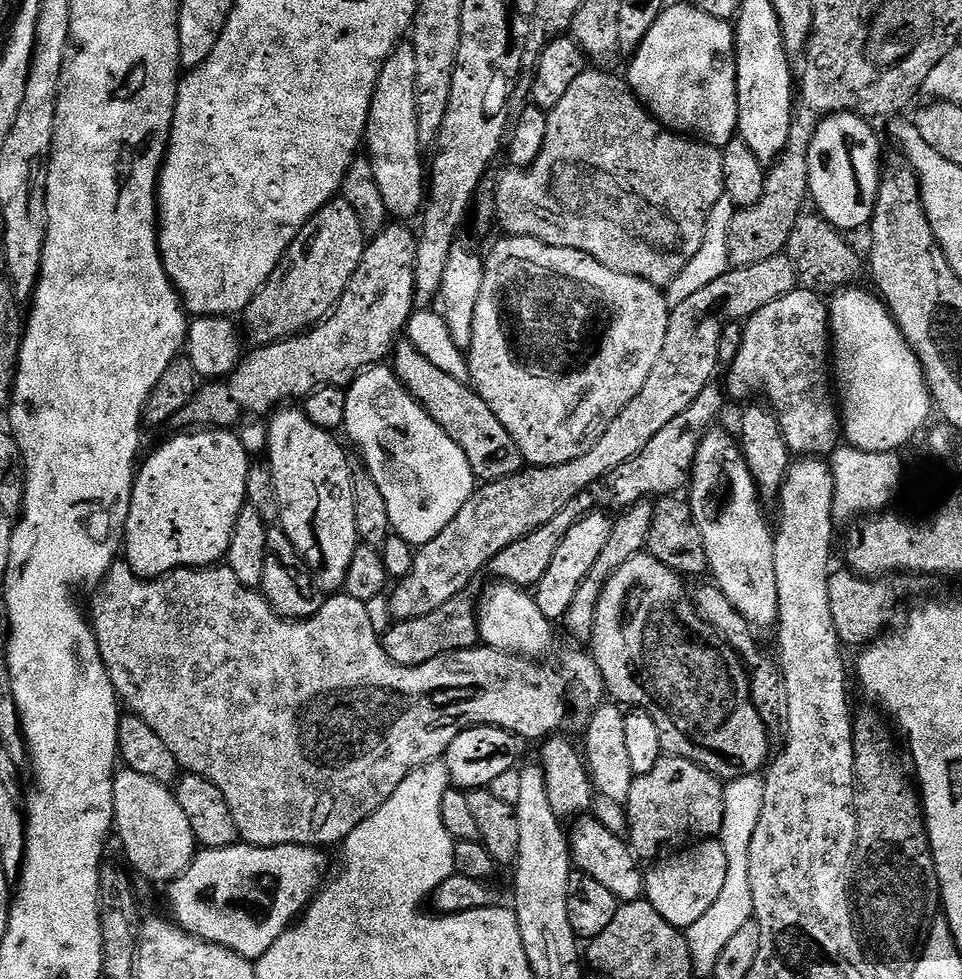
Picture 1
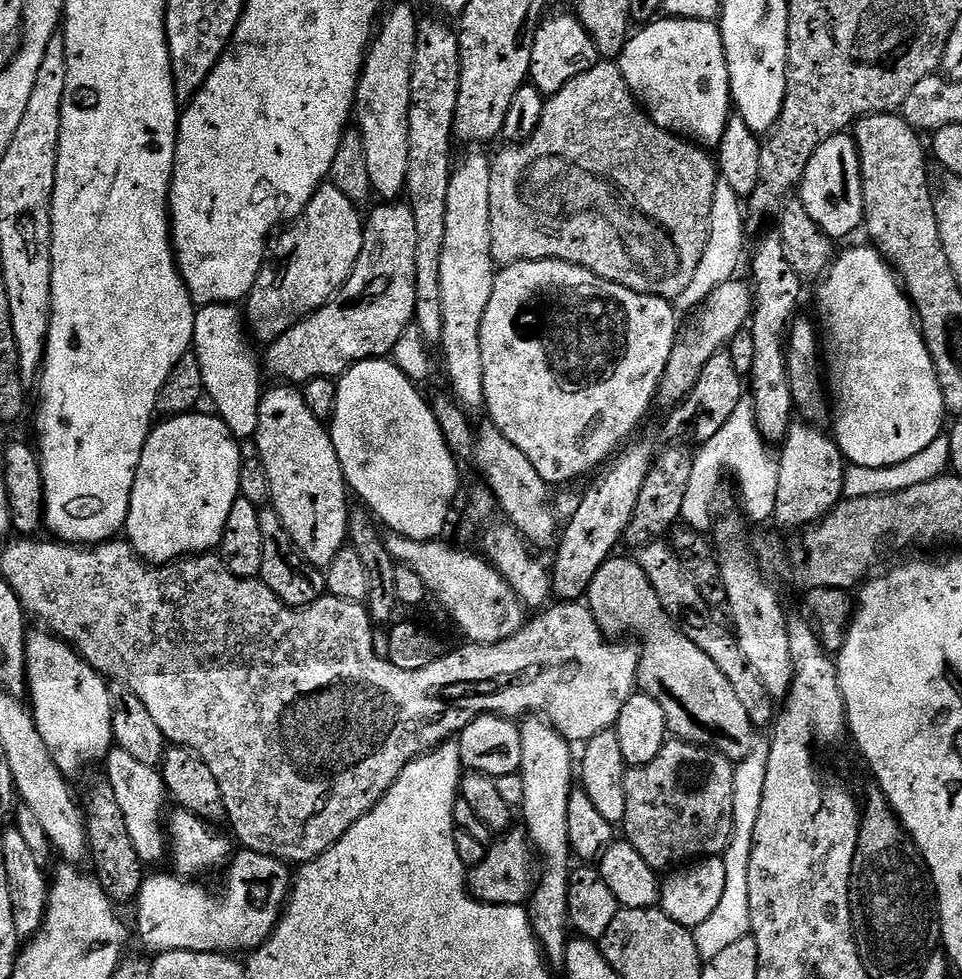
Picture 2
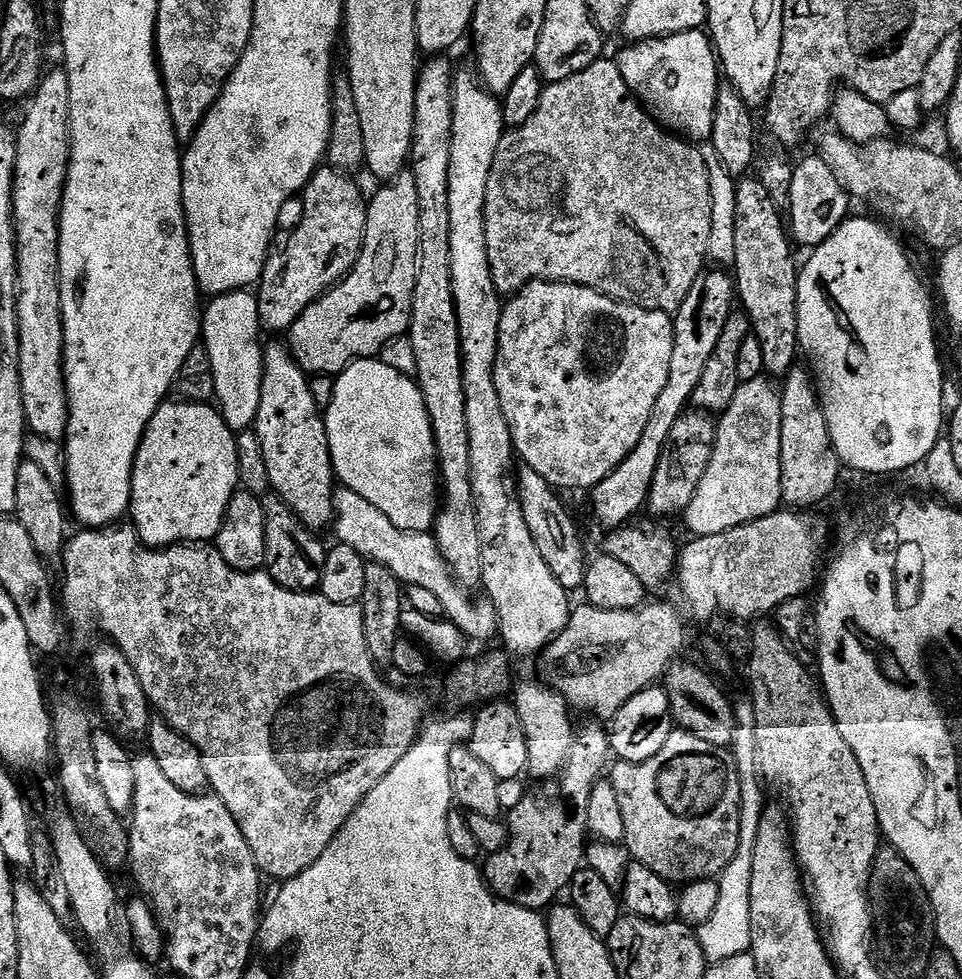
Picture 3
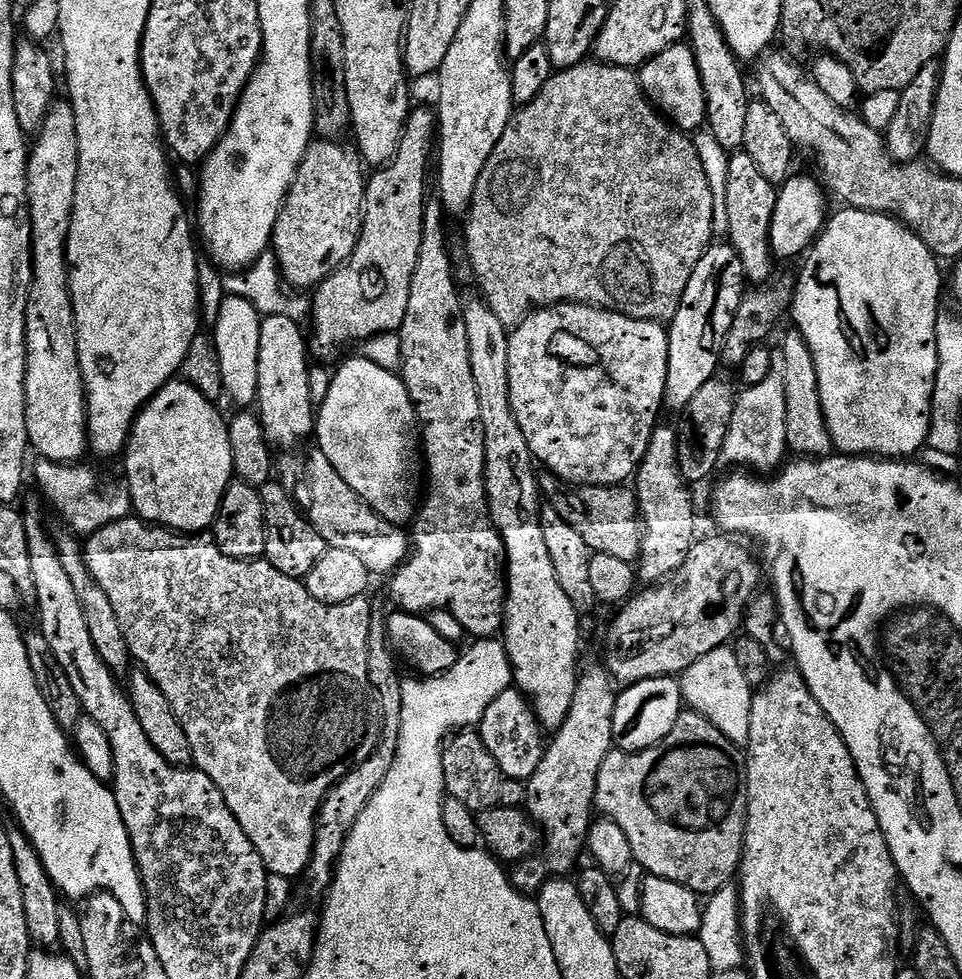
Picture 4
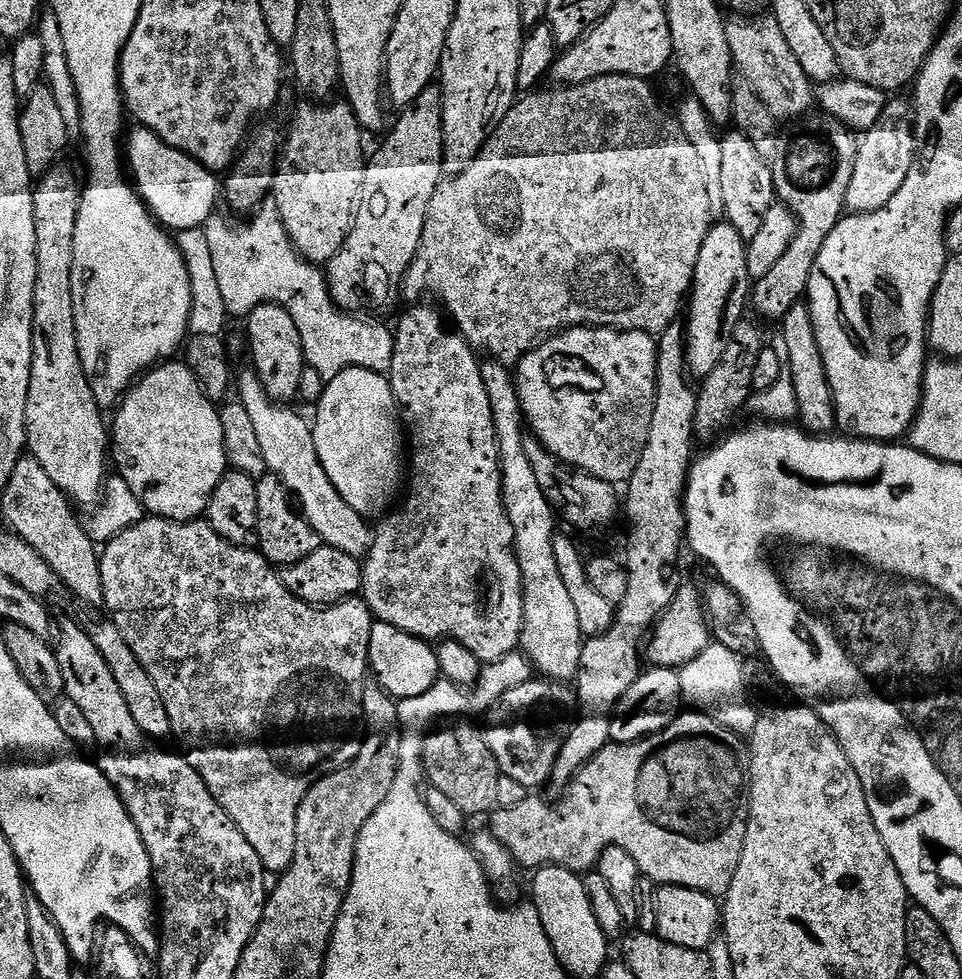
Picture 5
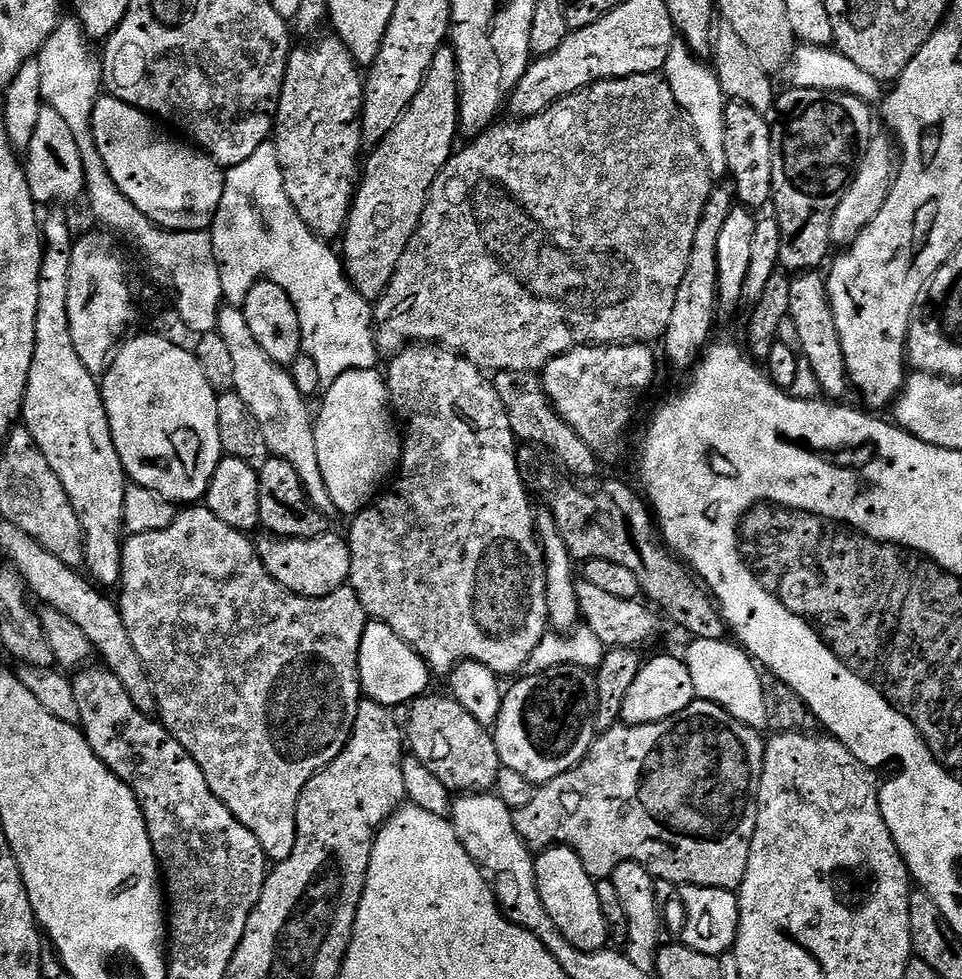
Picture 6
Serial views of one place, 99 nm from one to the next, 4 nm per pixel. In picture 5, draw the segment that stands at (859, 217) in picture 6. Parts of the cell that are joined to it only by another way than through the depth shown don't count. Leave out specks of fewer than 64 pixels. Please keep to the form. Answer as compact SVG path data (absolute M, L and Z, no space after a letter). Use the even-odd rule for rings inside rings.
M892 98L885 103L882 118L874 122L859 137L860 149L856 155L854 174L850 178L850 190L846 190L845 209L852 214L882 210L902 190L910 170L918 163L918 121L911 103Z

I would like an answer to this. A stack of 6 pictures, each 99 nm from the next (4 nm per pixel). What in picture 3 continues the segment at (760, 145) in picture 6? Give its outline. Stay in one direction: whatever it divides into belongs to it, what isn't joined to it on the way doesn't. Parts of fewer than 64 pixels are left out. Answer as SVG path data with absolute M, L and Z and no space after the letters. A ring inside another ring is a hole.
M748 174L737 183L736 186L736 205L734 206L734 283L738 293L738 300L743 311L748 313L748 320L752 323L751 335L758 338L758 343L762 345L762 362L764 363L765 373L772 378L783 378L787 376L788 372L797 367L798 360L796 360L796 352L798 356L798 349L800 348L800 339L798 338L798 290L796 289L796 277L798 275L798 260L792 257L792 248L794 249L793 241L790 239L789 229L780 221L782 216L781 209L777 208L774 200L770 198L769 191L763 186L763 182L755 175Z

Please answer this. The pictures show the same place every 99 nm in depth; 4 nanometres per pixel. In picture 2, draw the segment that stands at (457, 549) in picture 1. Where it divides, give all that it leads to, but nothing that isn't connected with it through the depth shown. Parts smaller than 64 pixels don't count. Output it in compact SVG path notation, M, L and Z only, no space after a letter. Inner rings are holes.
M734 278L714 290L704 303L696 308L696 320L690 321L685 328L683 325L682 331L676 337L676 345L660 383L659 403L668 404L667 406L681 404L694 390L706 362L710 362L714 354L725 351L740 329L751 321L754 293L747 281L739 280Z

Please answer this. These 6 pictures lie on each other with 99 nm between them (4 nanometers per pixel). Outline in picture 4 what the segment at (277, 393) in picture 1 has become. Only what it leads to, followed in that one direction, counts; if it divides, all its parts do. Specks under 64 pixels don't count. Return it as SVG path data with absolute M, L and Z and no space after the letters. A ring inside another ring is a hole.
M413 107L408 113L408 120L404 123L404 133L398 142L398 150L394 154L394 158L383 168L373 171L367 177L366 187L364 190L364 225L360 231L360 237L356 243L354 254L349 258L347 264L342 265L333 276L327 276L324 281L315 289L314 295L310 300L310 325L312 324L312 332L310 328L310 352L313 357L316 356L317 361L332 362L328 360L339 361L341 359L340 351L348 348L351 344L356 346L363 345L365 340L373 340L376 336L387 336L389 334L399 333L402 322L406 318L406 306L410 302L410 282L414 278L414 266L418 262L418 250L422 246L422 222L424 221L424 206L426 203L426 195L424 196L424 175L428 172L428 159L433 159L434 145L438 140L438 116L435 111L432 112L428 108Z

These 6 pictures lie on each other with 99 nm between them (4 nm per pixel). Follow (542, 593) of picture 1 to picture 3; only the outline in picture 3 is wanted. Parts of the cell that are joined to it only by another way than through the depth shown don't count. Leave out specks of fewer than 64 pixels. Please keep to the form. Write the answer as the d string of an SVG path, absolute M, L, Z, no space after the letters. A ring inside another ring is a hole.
M716 271L720 272L701 272L694 286L690 286L690 294L686 294L679 310L674 313L674 354L670 354L670 375L666 378L666 386L662 386L662 394L658 394L658 402L654 402L654 410L650 410L650 422L646 422L638 446L634 446L611 474L591 489L592 512L604 530L629 523L637 515L635 512L645 507L648 491L654 482L654 470L658 470L658 458L666 438L670 438L670 429L692 404L694 390L702 380L702 370L706 370L706 362L710 362L710 354L714 354L714 346L718 346L722 326L726 326L728 316L734 310L738 293L733 277L724 273L727 271Z

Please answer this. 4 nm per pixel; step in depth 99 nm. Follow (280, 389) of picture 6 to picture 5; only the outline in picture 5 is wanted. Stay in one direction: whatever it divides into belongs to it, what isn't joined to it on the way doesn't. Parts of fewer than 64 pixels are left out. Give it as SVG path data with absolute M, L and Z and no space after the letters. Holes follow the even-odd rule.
M255 370L244 372L241 376L239 373L238 402L250 413L250 422L258 433L269 473L284 481L289 493L298 501L299 511L320 535L321 541L329 548L337 548L357 558L367 556L372 549L373 529L370 524L368 528L369 521L360 516L358 510L354 510L354 506L338 494L338 490L334 490L334 482L326 478L326 470L322 470L322 462L318 458L313 425L309 421L307 424L292 406L273 400Z

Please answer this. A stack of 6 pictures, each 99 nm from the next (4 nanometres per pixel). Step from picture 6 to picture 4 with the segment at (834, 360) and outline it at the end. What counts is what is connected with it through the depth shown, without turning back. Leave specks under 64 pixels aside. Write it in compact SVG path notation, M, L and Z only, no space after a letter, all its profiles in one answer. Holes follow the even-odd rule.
M789 330L784 341L778 344L786 354L786 444L800 458L823 458L833 455L834 449L830 430L826 426L826 418L822 410L822 398L818 386L818 370L814 366L814 354L810 354L810 346L806 338L795 330Z

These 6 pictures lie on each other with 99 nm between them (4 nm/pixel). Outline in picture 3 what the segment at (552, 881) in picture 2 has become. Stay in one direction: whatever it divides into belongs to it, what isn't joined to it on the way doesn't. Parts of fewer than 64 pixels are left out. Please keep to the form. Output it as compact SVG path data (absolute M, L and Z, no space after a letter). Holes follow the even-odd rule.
M528 680L525 684L517 683L514 688L514 703L518 718L522 718L522 730L526 734L526 754L528 755L528 772L537 776L537 781L547 782L559 776L566 758L570 754L574 727L568 704L556 691L555 687Z

